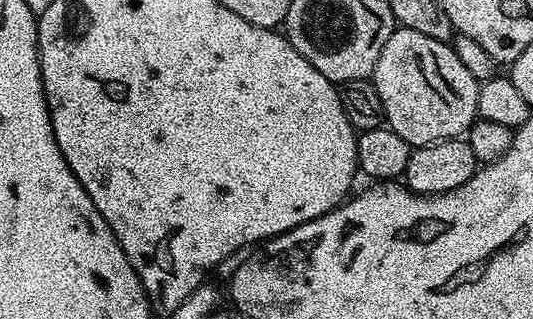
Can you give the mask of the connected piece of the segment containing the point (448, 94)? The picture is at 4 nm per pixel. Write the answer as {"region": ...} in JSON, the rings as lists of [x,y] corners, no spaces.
{"region":[[[399,27],[389,35],[389,43],[381,47],[381,59],[377,59],[373,84],[377,95],[381,95],[386,124],[412,147],[462,138],[477,120],[479,82],[469,75],[469,70],[463,66],[461,59],[457,59],[454,48],[448,42],[421,35],[421,31]]]}

